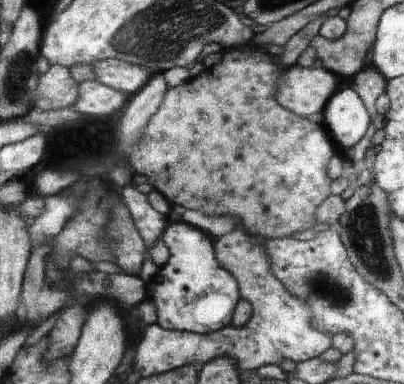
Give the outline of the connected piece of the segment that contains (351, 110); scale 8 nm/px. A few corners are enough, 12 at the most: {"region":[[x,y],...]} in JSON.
{"region":[[351,88],[329,100],[326,130],[350,153],[368,130],[368,111]]}

